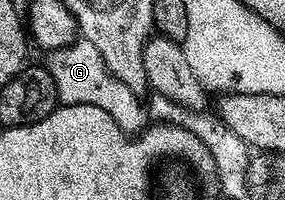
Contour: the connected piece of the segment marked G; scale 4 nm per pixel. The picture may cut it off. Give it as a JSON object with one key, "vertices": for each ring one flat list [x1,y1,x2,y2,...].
{"vertices":[[81,38,75,39,68,48,59,48,47,59,49,60,46,61,46,67,56,82,58,98,62,104,99,106,100,110,112,117,116,126,129,136,137,135,145,127,147,120,138,100,139,95,111,75,99,50,92,42]]}

